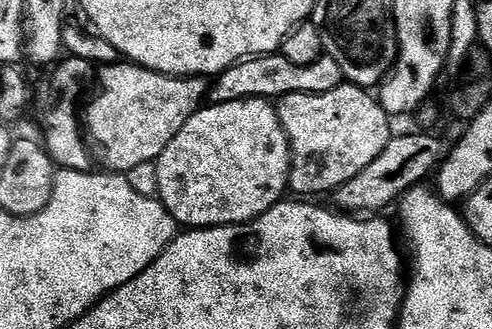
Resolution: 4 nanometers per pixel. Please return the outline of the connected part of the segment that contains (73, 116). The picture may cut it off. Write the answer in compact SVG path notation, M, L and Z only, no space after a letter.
M66 58L55 63L52 71L54 73L50 76L50 89L47 90L46 97L42 100L42 109L38 112L38 124L42 127L40 143L59 169L91 171L92 153L88 147L87 137L84 135L83 125L80 123L78 99L82 96L82 88L88 87L95 79L95 65L86 60Z

